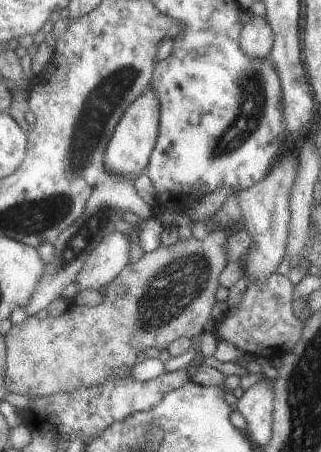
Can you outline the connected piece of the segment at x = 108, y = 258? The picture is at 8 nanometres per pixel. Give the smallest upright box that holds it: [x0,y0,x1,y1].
[75,230,133,293]

